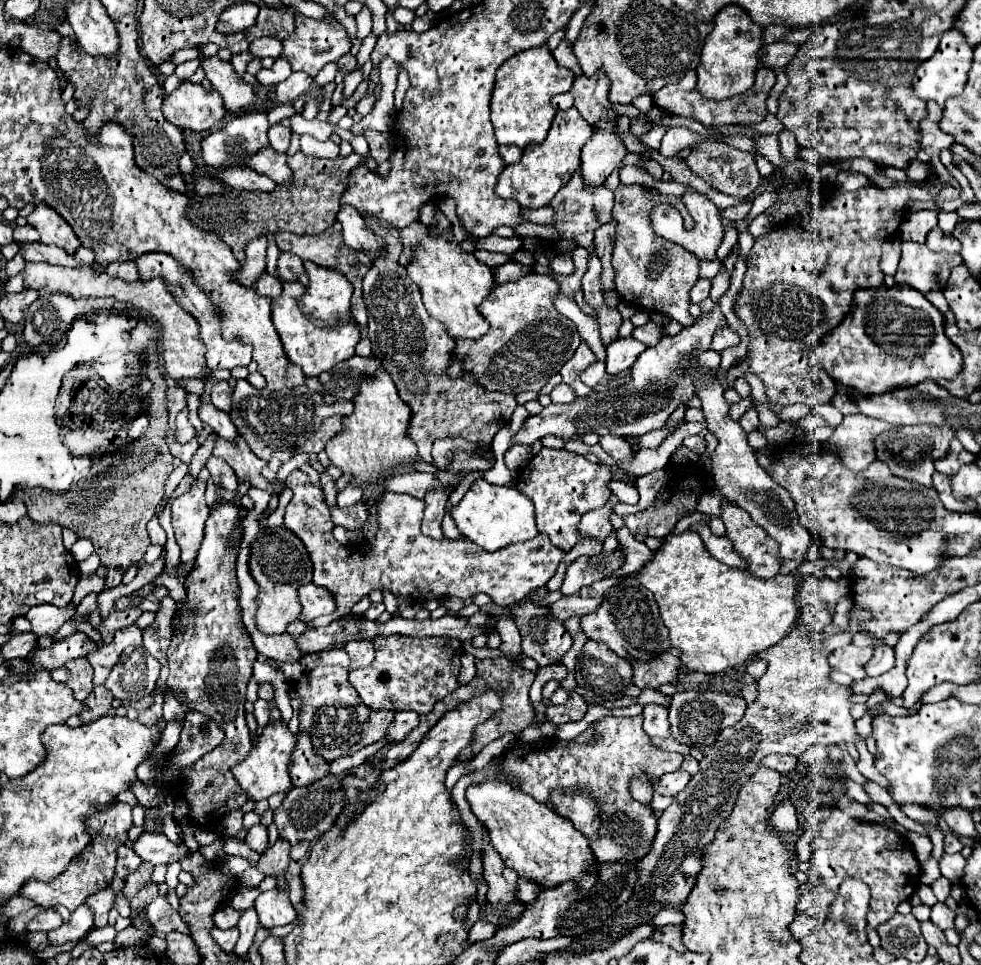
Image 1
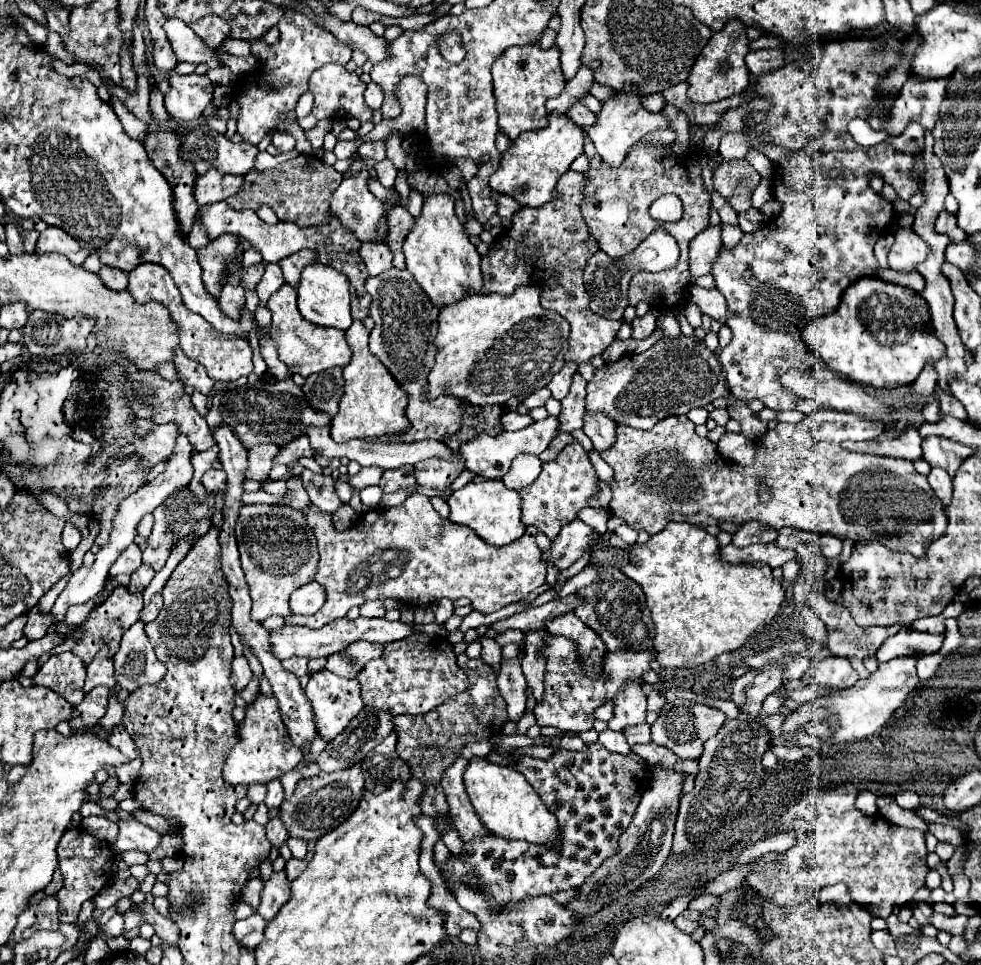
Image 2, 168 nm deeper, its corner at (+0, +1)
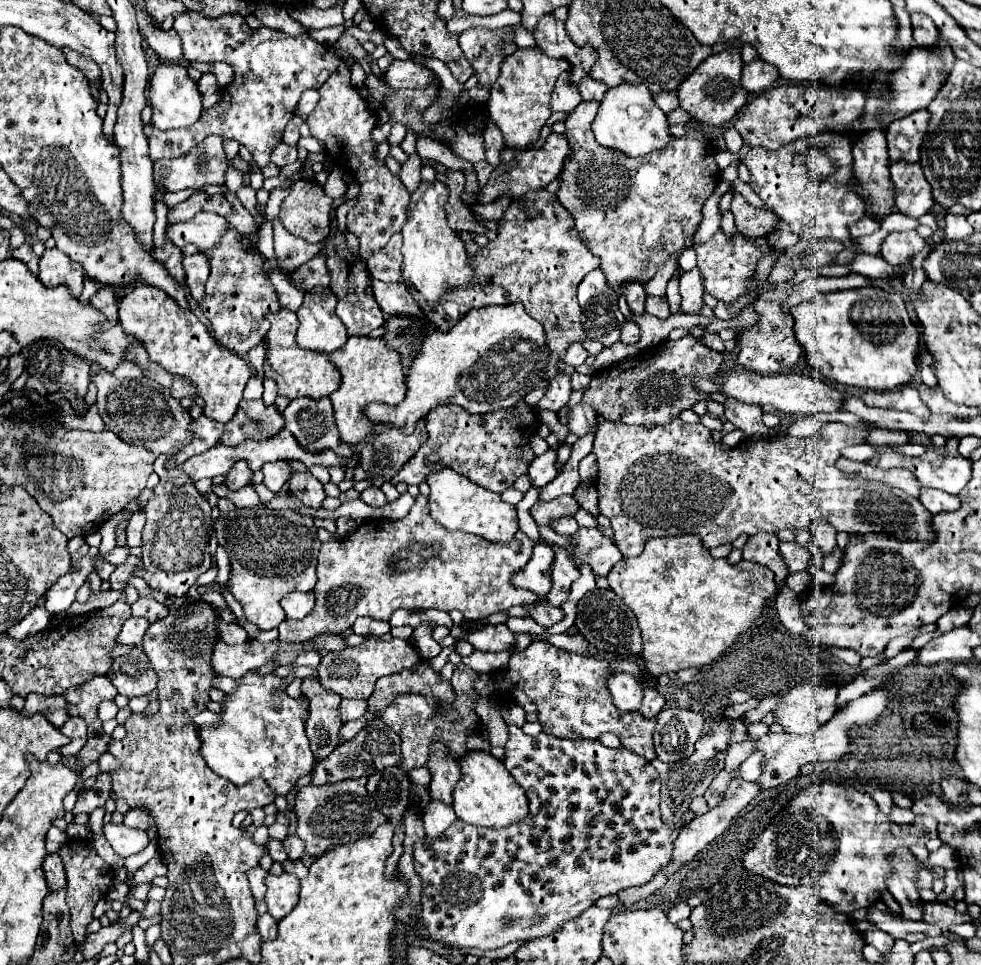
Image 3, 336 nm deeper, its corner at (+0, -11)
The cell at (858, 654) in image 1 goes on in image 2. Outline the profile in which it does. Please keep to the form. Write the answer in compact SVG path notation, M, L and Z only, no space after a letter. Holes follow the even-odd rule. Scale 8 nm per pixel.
M830 655L822 661L816 661L810 665L806 671L806 679L810 679L812 685L836 685L840 689L852 687L860 677L852 663L846 657L840 655Z

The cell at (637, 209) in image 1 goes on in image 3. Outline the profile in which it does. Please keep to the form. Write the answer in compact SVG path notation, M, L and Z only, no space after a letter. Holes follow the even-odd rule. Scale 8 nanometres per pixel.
M582 101L564 121L570 155L564 163L564 171L558 177L560 189L556 191L556 197L562 207L572 213L582 243L602 259L600 269L606 275L608 285L620 293L620 287L626 281L638 281L642 285L650 281L670 253L684 249L684 241L702 221L702 205L718 185L720 169L714 159L716 145L700 129L686 129L682 137L672 137L672 143L668 143L668 147L662 151L650 151L648 155L636 159L626 157L622 151L600 147L592 135L592 121L598 105L598 101Z

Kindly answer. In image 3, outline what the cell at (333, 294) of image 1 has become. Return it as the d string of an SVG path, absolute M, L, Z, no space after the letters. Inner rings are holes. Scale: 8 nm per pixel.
M330 289L304 295L304 303L296 311L300 319L296 335L298 347L316 353L332 353L346 343L348 333L344 331L344 325L334 309L336 295Z

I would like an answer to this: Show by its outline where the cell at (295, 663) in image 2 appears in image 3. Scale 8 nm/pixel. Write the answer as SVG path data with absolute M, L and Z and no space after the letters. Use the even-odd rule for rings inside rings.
M304 679L302 693L306 693L310 697L310 717L306 719L306 737L310 739L310 749L314 751L314 757L318 761L322 761L338 747L338 733L342 727L342 719L340 719L340 701L342 699L334 691L324 689L318 679L314 679L314 681Z

